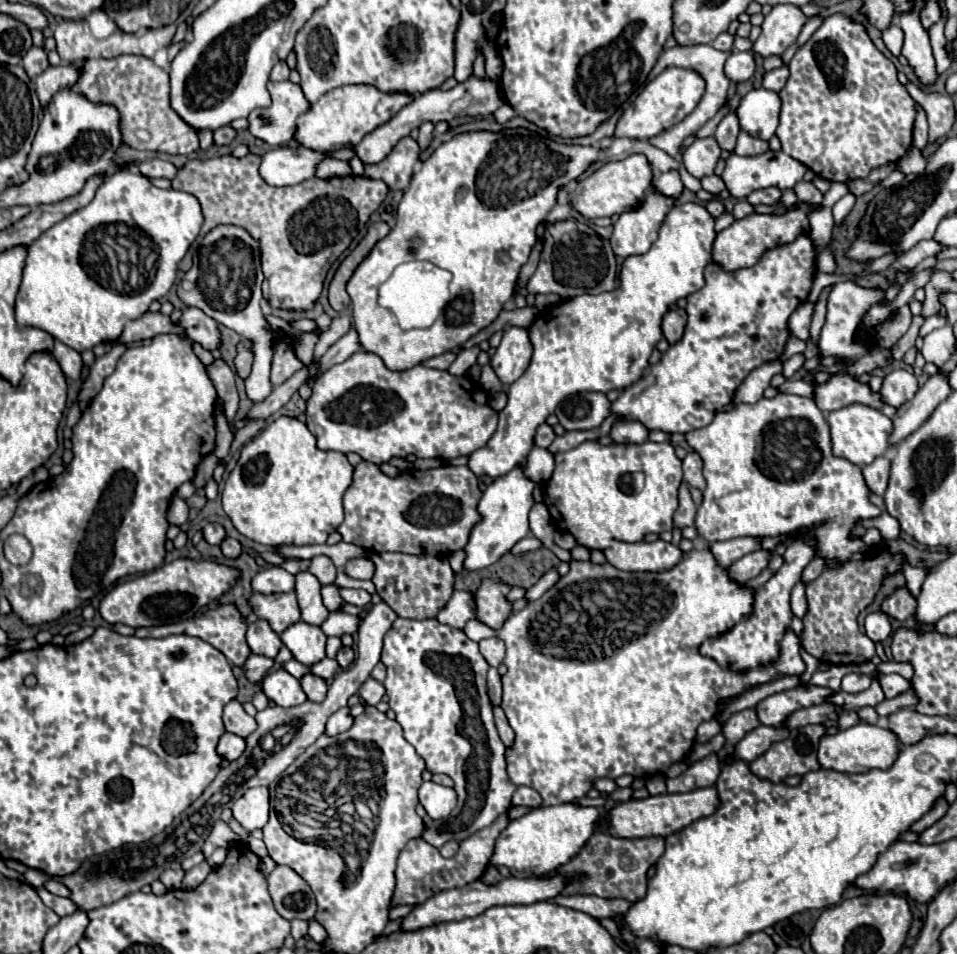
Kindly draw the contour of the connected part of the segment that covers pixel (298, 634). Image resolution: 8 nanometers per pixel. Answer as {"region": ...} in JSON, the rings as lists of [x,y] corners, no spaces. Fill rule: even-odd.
{"region":[[[296,622],[280,634],[280,640],[294,654],[294,658],[306,666],[312,666],[326,656],[324,654],[326,636],[324,632],[320,632],[320,626]]]}

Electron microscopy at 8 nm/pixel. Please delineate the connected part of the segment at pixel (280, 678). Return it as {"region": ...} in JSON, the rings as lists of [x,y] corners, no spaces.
{"region":[[[284,668],[268,672],[262,680],[262,690],[270,702],[282,708],[292,708],[306,702],[306,694],[300,682],[292,674],[288,674]]]}

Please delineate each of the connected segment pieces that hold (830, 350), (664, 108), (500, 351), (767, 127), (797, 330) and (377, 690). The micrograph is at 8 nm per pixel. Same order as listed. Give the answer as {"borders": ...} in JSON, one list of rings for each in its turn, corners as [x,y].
{"borders":[[[[840,282],[834,284],[830,294],[828,294],[828,314],[826,314],[826,324],[820,334],[818,348],[824,356],[840,356],[846,360],[858,360],[866,354],[866,344],[864,340],[858,338],[858,324],[862,316],[868,312],[868,308],[876,302],[884,302],[884,294],[880,290],[868,290],[858,286],[856,282]]],[[[666,68],[662,74],[658,74],[652,82],[646,84],[646,88],[638,94],[638,98],[630,104],[630,108],[624,110],[624,114],[618,120],[614,136],[622,138],[652,138],[660,134],[662,130],[668,130],[682,118],[686,118],[696,104],[700,102],[704,94],[704,78],[698,72],[686,70],[686,68]]],[[[510,326],[504,330],[502,342],[496,348],[490,366],[504,386],[514,384],[528,368],[532,358],[532,344],[526,328]]],[[[758,88],[750,90],[738,106],[740,128],[752,136],[768,140],[778,128],[780,116],[780,96],[778,92]]],[[[804,302],[804,304],[800,304],[800,308],[796,308],[796,312],[790,316],[792,336],[798,336],[804,342],[810,338],[812,314],[814,314],[814,304],[812,302]]],[[[368,678],[362,686],[360,686],[360,696],[366,700],[366,704],[370,704],[370,706],[376,706],[380,700],[382,700],[382,696],[384,696],[384,686],[378,682],[378,680],[374,680],[374,678]]]]}

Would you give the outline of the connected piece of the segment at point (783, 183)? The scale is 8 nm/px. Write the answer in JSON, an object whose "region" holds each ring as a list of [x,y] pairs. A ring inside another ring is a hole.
{"region":[[[768,150],[760,156],[738,156],[738,154],[730,154],[730,158],[726,160],[724,172],[722,172],[722,180],[726,184],[726,188],[730,190],[730,194],[734,198],[746,198],[750,192],[754,190],[762,190],[762,188],[780,188],[780,190],[788,190],[792,188],[796,182],[802,180],[806,172],[806,166],[794,158],[790,158],[788,154],[784,154],[782,150],[774,152]]]}

